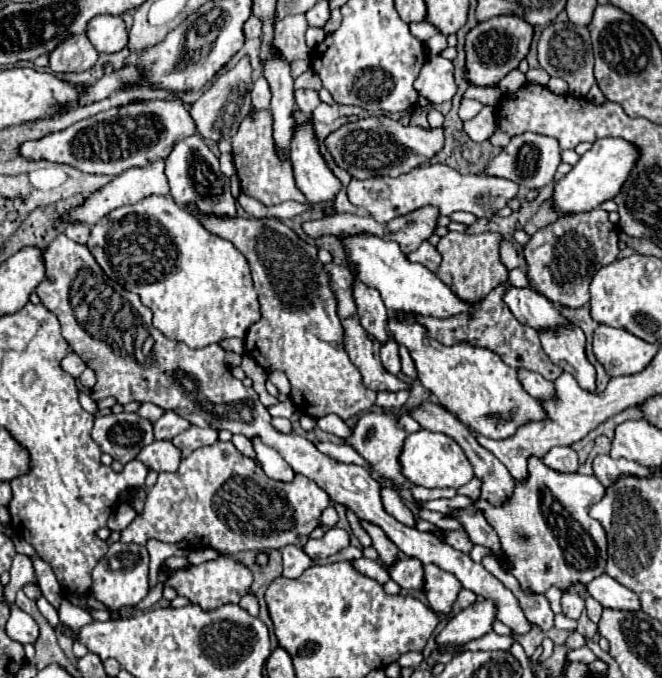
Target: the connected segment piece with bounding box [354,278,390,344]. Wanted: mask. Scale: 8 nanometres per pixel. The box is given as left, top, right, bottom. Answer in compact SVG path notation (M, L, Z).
M358 278L354 282L354 298L358 304L358 314L360 314L360 324L380 342L388 342L388 310L378 294L378 290L364 286Z

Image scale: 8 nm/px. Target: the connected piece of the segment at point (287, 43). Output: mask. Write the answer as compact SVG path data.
M302 14L298 16L286 16L284 20L276 20L274 24L274 52L288 62L294 60L308 60L310 50L304 42L304 32L308 28L308 22Z

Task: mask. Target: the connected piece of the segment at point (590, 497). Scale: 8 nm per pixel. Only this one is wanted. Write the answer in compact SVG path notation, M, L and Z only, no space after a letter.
M538 458L528 460L528 472L530 472L528 480L516 482L516 490L512 498L506 500L502 506L496 506L496 518L488 518L488 522L496 528L500 536L504 556L512 562L510 574L514 574L524 588L536 594L544 594L550 586L564 590L574 582L582 582L582 584L592 582L598 574L606 570L608 540L602 524L590 518L588 510L592 504L604 498L606 488L598 482L596 476L584 476L580 472L560 474L544 466Z

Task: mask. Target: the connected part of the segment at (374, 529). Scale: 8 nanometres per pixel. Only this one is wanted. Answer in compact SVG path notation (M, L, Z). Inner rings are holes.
M362 522L362 526L364 526L364 530L370 534L372 546L378 550L382 564L384 564L384 566L392 566L392 564L396 562L396 558L398 558L398 548L394 546L394 542L390 542L390 540L386 538L384 530L378 528L378 526L374 526L374 524L370 524L370 522Z

